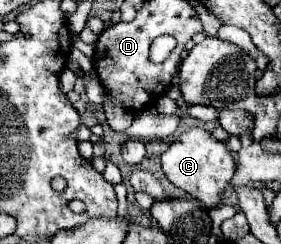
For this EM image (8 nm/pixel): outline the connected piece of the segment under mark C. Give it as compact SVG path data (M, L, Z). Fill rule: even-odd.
M189 128L185 134L181 134L181 138L175 140L169 146L169 150L161 156L161 164L171 184L175 184L207 208L217 208L217 204L223 198L223 190L231 180L231 174L235 174L235 162L231 158L227 144L215 140L203 128Z

